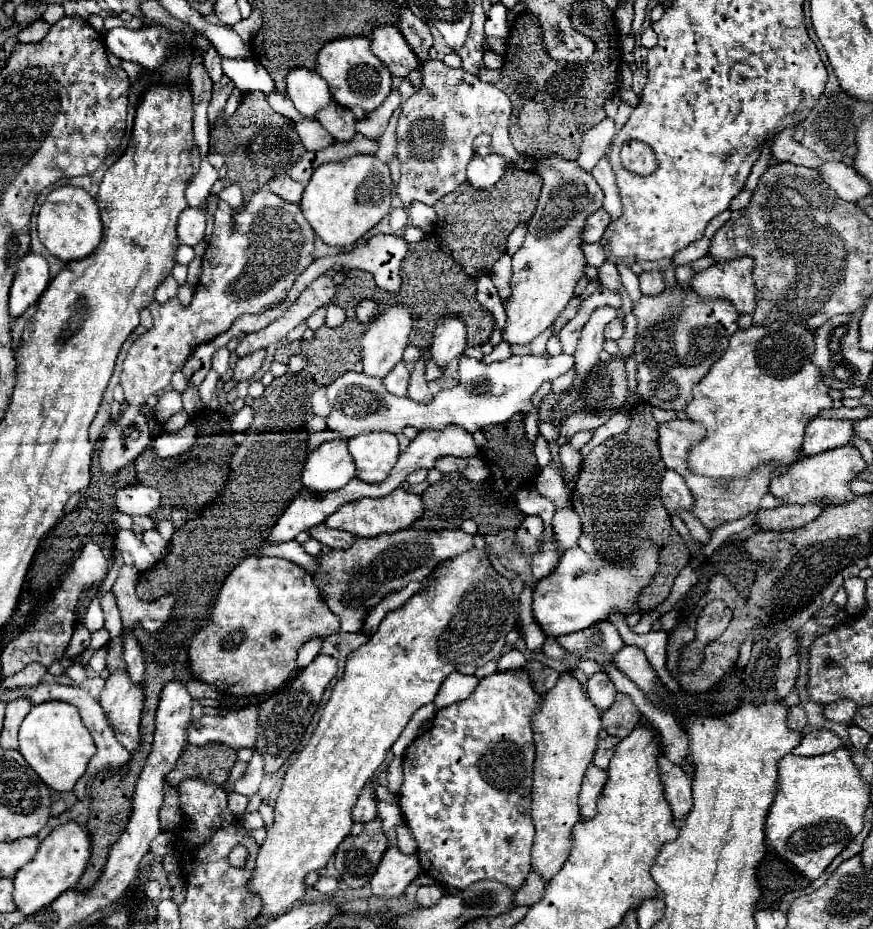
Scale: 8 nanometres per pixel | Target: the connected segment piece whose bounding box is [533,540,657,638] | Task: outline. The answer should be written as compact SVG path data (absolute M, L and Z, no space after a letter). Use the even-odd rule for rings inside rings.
M649 540L641 542L641 548L635 552L635 562L631 570L609 564L601 556L589 558L581 548L567 550L555 572L537 582L533 590L533 616L545 636L557 638L589 628L593 622L607 620L613 608L623 614L637 612L637 594L653 580L655 570L657 548Z

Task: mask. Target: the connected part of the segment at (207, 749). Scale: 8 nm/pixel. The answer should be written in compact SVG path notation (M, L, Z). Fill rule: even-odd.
M223 744L203 746L203 748L187 748L177 766L167 774L167 784L179 788L179 784L187 778L199 778L207 784L223 786L229 778L229 772L237 760L237 752Z

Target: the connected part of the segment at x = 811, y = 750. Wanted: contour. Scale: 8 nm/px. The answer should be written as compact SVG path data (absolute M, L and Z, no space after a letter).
M813 730L813 732L803 736L803 740L797 744L797 750L793 750L793 754L797 754L797 756L819 756L819 754L833 752L839 746L843 746L843 740L839 736L835 736L833 732Z

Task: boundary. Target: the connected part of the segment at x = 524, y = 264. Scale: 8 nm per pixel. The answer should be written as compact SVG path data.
M547 158L537 162L537 172L543 178L543 188L535 214L529 220L527 238L513 254L511 296L505 302L507 324L503 328L503 342L511 346L529 344L557 320L571 300L575 284L585 266L583 252L579 250L581 228L587 216L603 206L601 186L575 162Z

